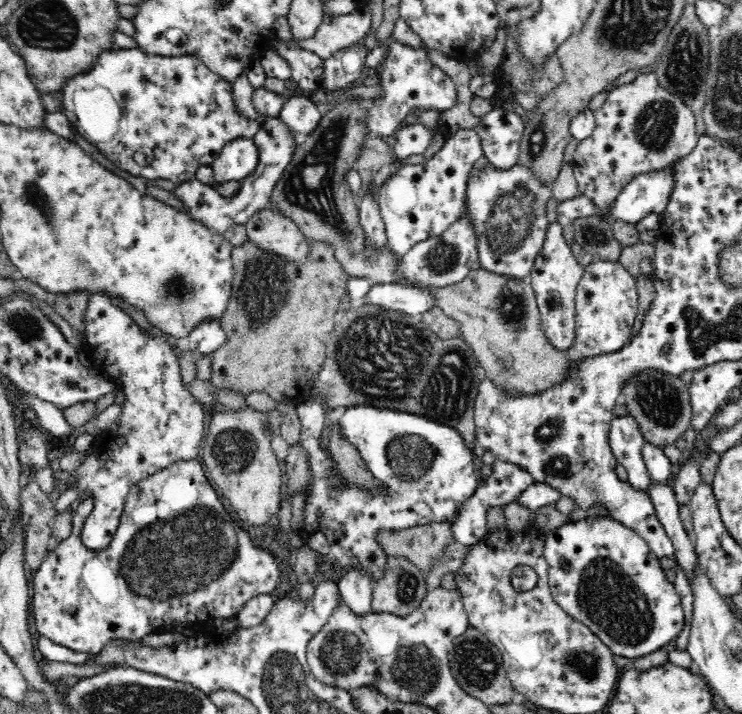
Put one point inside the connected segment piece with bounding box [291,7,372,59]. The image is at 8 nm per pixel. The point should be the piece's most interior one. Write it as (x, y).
(338, 31)

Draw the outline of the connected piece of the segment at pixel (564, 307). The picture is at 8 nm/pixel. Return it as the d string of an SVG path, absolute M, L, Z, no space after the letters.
M554 219L546 233L545 245L537 256L531 270L532 287L537 294L541 312L541 325L546 338L554 349L568 353L575 346L575 294L583 276L583 267L578 263L571 246L562 236L562 227Z

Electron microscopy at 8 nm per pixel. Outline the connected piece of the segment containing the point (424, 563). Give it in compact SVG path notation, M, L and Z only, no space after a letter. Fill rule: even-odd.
M437 520L402 528L376 528L372 539L385 554L403 554L411 558L425 574L432 562L437 561L443 547L454 541L448 522Z

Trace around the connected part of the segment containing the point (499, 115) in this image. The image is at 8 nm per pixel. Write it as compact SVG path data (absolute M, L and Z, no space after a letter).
M505 108L492 109L477 126L482 136L483 155L496 167L513 166L525 131L524 118Z

